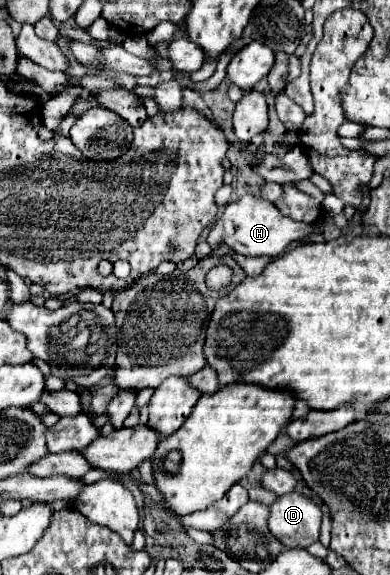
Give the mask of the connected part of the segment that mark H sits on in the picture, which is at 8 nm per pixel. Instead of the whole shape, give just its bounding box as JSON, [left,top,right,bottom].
[207,195,321,257]

